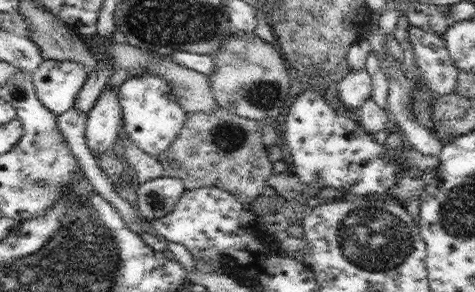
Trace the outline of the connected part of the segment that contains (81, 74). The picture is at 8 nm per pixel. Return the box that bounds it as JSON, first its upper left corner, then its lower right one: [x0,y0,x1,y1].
[32,59,88,116]

